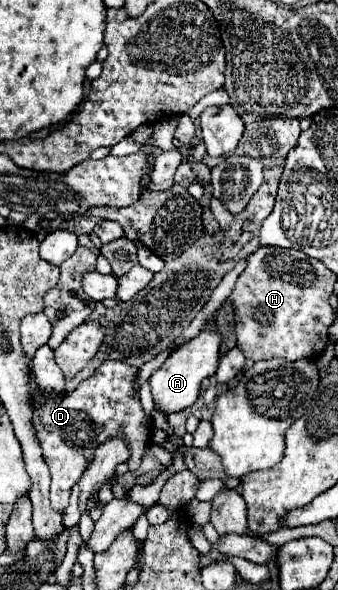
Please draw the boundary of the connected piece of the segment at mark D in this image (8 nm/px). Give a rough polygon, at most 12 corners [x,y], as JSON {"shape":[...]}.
{"shape":[[106,359],[72,393],[28,381],[32,425],[64,511],[98,445],[136,471],[152,419],[138,367]]}

